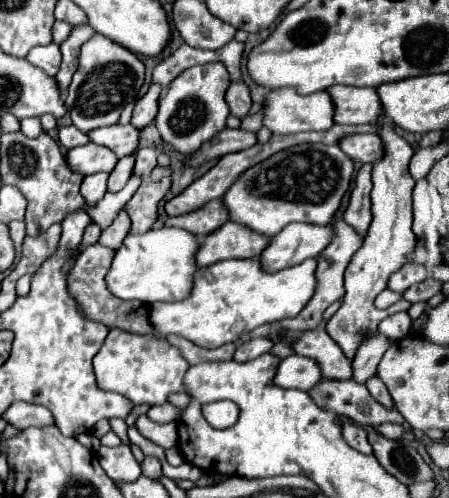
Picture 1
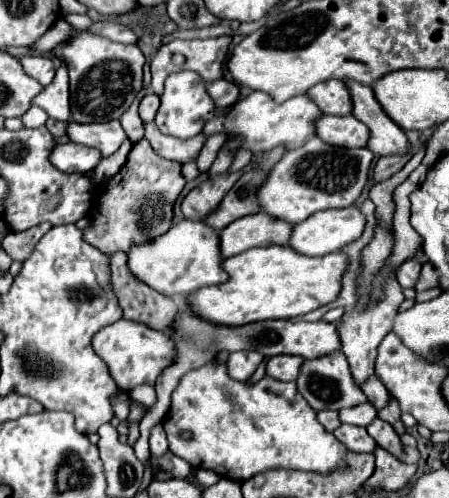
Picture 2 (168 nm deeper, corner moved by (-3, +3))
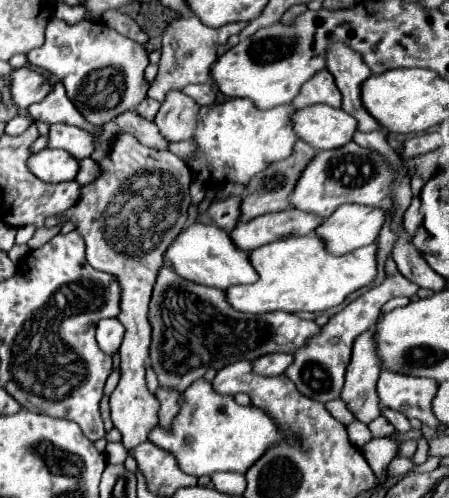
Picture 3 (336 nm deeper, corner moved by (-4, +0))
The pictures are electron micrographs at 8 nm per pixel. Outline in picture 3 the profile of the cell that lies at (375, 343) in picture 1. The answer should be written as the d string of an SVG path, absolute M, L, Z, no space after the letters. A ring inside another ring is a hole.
M384 408L384 410L382 410L382 414L390 420L390 424L396 428L396 432L410 432L410 430L412 430L412 428L410 428L408 418L406 418L406 416L402 416L400 412L390 410L390 408Z

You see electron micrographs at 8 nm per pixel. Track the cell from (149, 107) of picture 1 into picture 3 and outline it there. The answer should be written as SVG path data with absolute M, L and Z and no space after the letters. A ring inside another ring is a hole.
M144 98L144 100L138 104L136 112L138 112L142 118L146 118L146 120L154 120L158 108L160 108L160 102L156 102L156 100L152 100L152 98Z

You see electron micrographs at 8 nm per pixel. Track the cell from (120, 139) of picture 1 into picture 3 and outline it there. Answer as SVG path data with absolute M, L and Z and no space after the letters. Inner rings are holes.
M52 124L48 132L48 148L66 150L76 160L82 160L94 152L94 136L76 126Z

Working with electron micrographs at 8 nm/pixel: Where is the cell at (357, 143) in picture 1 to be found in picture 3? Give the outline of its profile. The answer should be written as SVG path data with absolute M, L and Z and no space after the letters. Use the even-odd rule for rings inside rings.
M328 104L294 110L290 122L296 136L316 150L340 148L348 144L356 132L356 120L342 108L332 108Z

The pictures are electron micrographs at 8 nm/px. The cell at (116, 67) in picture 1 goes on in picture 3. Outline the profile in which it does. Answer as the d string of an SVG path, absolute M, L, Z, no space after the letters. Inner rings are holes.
M52 18L46 28L46 42L32 50L28 60L32 66L60 80L80 114L96 126L114 120L126 110L134 110L148 92L148 82L144 78L144 70L150 64L146 48L106 24L96 24L92 20L66 24L64 20Z

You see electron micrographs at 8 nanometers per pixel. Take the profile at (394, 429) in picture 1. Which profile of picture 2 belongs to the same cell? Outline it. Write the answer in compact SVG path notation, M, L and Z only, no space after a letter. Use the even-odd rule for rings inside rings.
M361 403L361 405L357 405L357 407L341 409L341 411L339 411L339 417L341 417L343 423L367 427L367 425L377 417L377 411L375 411L375 407L371 407L369 403Z

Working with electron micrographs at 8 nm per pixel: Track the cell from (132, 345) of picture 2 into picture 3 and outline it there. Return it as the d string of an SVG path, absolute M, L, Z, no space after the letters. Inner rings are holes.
M106 318L98 322L96 340L102 352L114 354L122 344L122 336L124 336L124 326L116 318Z

